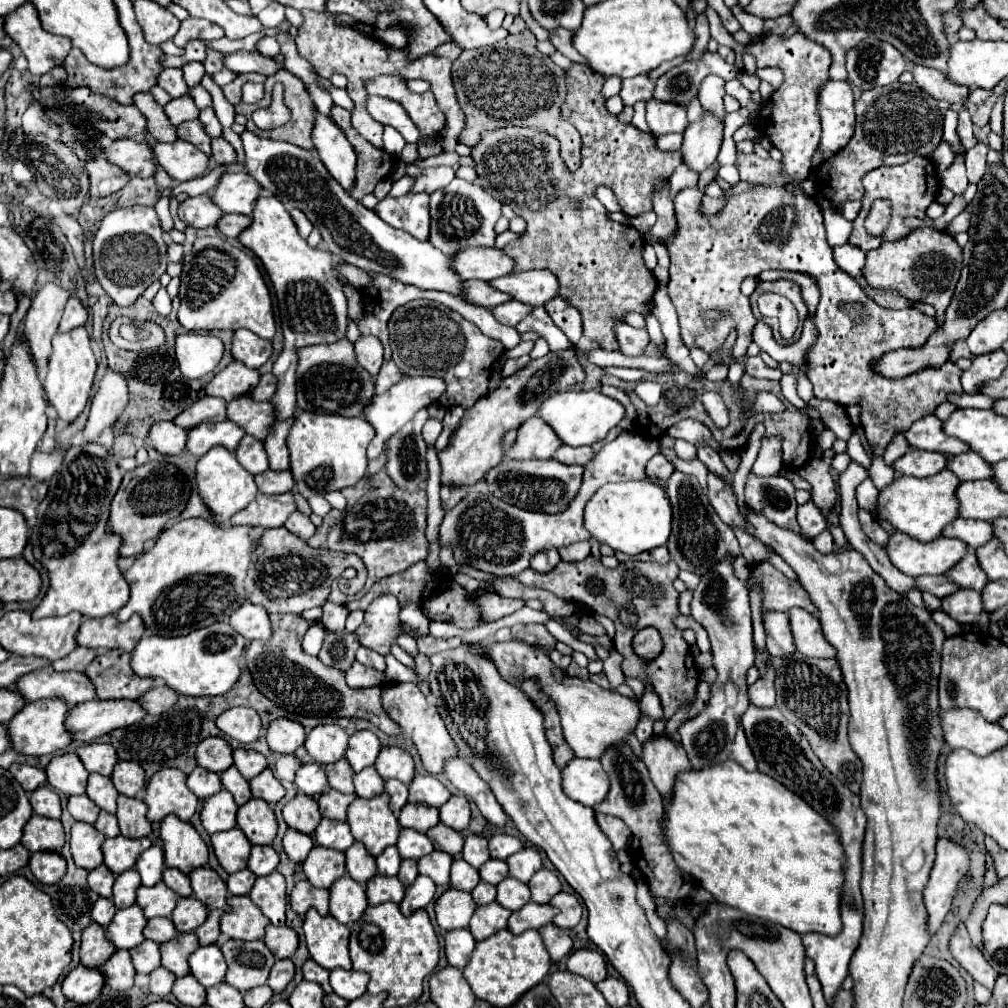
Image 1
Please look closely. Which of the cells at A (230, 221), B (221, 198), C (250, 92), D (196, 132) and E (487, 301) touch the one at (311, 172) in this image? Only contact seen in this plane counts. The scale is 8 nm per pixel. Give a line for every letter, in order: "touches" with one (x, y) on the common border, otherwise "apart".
A: apart
B: touches (253, 178)
C: apart
D: apart
E: touches (462, 293)

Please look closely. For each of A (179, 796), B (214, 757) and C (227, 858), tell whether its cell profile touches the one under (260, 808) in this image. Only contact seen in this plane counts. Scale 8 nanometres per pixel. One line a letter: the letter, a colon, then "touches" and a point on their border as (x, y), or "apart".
A: apart
B: apart
C: touches (244, 835)

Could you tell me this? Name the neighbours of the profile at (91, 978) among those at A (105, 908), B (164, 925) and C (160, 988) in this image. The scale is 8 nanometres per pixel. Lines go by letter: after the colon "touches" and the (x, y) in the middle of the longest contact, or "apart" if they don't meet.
A: apart
B: apart
C: apart

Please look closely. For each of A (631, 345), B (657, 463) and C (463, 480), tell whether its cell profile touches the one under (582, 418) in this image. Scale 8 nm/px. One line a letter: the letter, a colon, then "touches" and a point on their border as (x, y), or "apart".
A: apart
B: apart
C: touches (548, 397)

